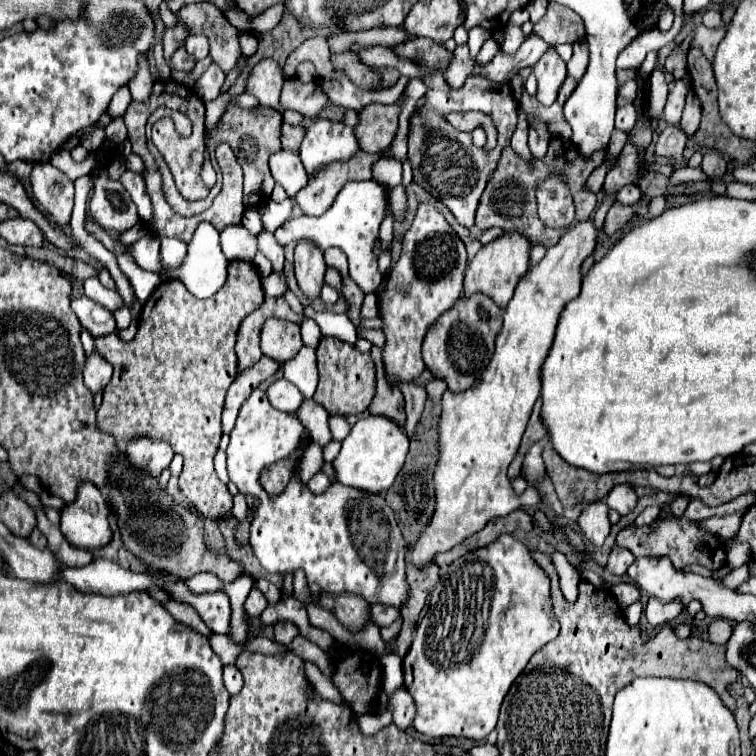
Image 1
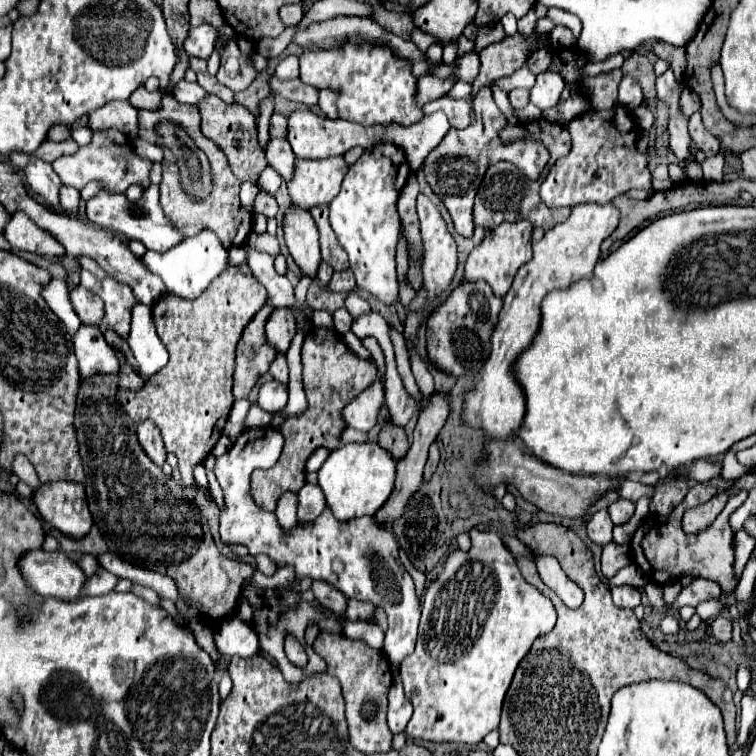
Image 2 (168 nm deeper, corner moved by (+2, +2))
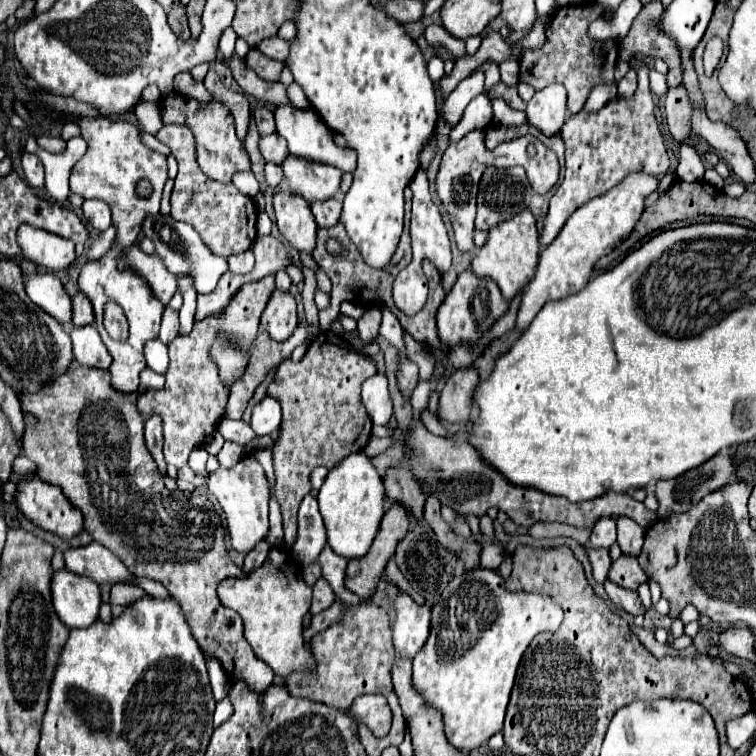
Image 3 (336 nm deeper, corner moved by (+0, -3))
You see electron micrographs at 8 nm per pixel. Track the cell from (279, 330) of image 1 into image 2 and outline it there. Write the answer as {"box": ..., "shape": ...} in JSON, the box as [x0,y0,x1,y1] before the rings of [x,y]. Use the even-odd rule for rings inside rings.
{"box":[267,308,295,352],"shape":[[[275,308],[269,314],[267,326],[267,340],[279,350],[279,352],[287,352],[293,336],[295,336],[295,316],[289,308]]]}

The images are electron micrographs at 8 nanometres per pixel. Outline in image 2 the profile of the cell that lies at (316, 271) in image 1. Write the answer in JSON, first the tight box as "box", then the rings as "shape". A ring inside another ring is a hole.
{"box":[283,204,321,274],"shape":[[[291,204],[283,212],[283,232],[289,254],[299,264],[303,274],[317,274],[317,266],[321,262],[319,254],[319,232],[315,220],[309,210]]]}

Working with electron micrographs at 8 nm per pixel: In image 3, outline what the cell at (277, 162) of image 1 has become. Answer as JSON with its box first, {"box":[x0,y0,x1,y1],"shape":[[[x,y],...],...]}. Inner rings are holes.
{"box":[259,135,289,165],"shape":[[[279,135],[261,137],[259,149],[261,149],[261,155],[265,157],[265,161],[275,163],[275,165],[281,165],[287,159],[287,155],[289,155],[287,141],[283,141]]]}

